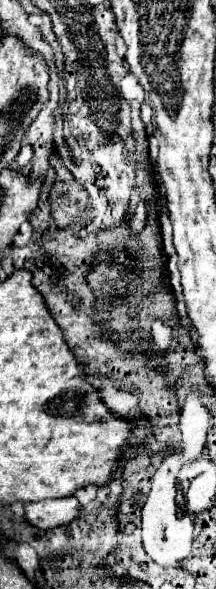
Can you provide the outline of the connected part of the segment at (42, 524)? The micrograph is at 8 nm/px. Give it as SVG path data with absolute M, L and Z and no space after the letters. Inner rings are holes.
M76 497L64 499L44 499L40 503L26 503L24 505L24 521L38 527L38 529L52 529L58 525L66 525L78 517L80 503Z

